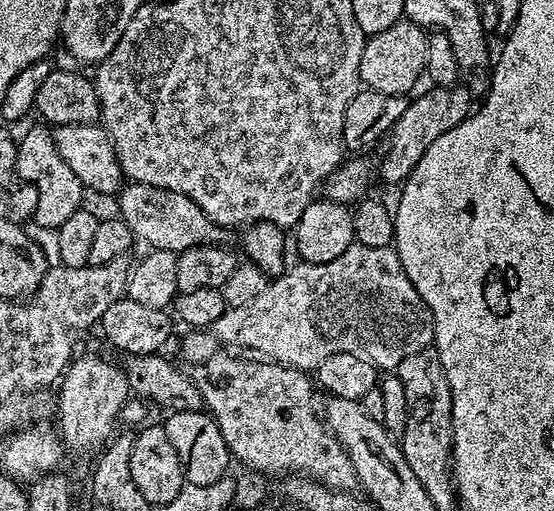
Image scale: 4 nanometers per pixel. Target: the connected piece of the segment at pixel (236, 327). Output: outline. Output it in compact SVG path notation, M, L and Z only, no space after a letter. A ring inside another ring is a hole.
M354 242L350 248L343 250L343 254L339 254L339 258L331 258L331 262L323 262L322 264L297 262L297 265L292 268L293 265L270 282L263 290L263 294L259 294L259 298L251 298L251 302L247 302L247 306L226 307L224 314L213 324L212 335L217 335L225 343L222 345L228 346L230 349L245 350L241 348L250 348L253 351L250 353L260 354L276 363L285 364L289 368L300 368L302 370L316 370L326 358L331 358L331 354L339 354L340 352L343 354L359 354L359 358L367 358L379 370L395 370L399 366L399 362L403 362L403 358L411 358L411 354L419 354L425 348L434 347L433 315L423 302L423 298L419 298L419 290L415 290L415 286L411 286L411 278L407 278L403 266L399 262L396 247L376 248L375 246L363 246Z

